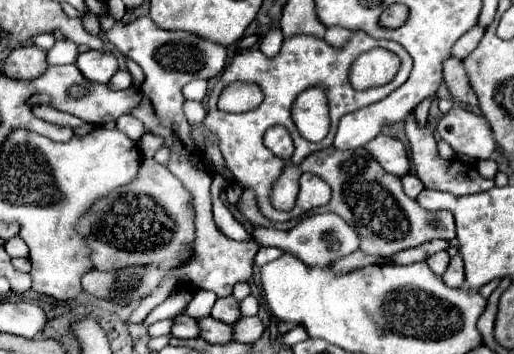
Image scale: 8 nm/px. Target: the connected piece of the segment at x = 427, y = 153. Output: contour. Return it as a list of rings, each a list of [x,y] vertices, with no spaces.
[[[409,114],[405,118],[405,132],[411,144],[411,160],[417,172],[417,178],[423,182],[425,188],[429,190],[441,190],[441,192],[451,192],[453,196],[469,196],[469,194],[477,194],[477,192],[485,192],[489,188],[495,186],[493,180],[481,178],[475,164],[469,162],[461,162],[461,160],[443,160],[437,152],[437,142],[433,138],[433,126],[427,124],[425,128],[419,128],[415,122],[415,116]]]

